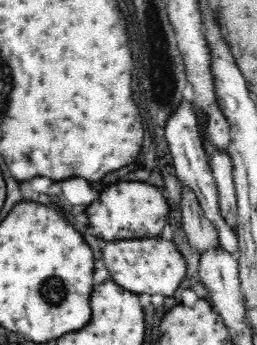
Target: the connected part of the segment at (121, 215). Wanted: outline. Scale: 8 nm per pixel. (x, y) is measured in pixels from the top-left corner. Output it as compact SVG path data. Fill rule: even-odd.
M127 181L107 187L101 197L87 209L87 217L91 221L91 227L95 227L105 241L145 239L160 237L163 227L173 223L168 216L169 210L166 196L159 187L139 181Z

